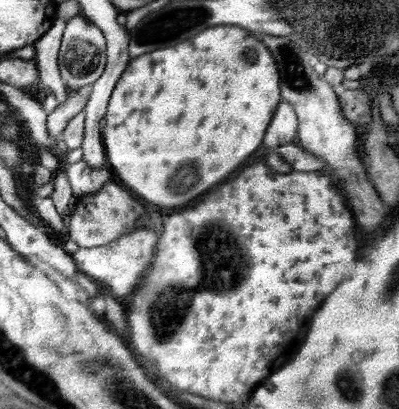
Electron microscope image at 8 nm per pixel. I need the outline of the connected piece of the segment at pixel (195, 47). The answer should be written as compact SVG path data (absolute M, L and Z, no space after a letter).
M233 25L211 26L202 30L201 34L193 36L193 38L189 38L177 46L155 50L149 54L142 54L139 58L132 58L115 84L104 116L105 126L102 130L102 139L105 147L106 164L112 173L119 178L121 184L125 184L129 190L133 190L143 200L147 200L155 206L167 206L167 208L183 206L197 196L199 197L199 194L203 194L205 190L213 188L215 184L225 182L253 152L257 152L257 148L261 146L263 134L271 122L271 116L276 111L279 101L283 100L280 95L280 80L280 70L277 68L276 60L269 52L266 44L263 44L263 41L255 40L255 37L248 30Z

